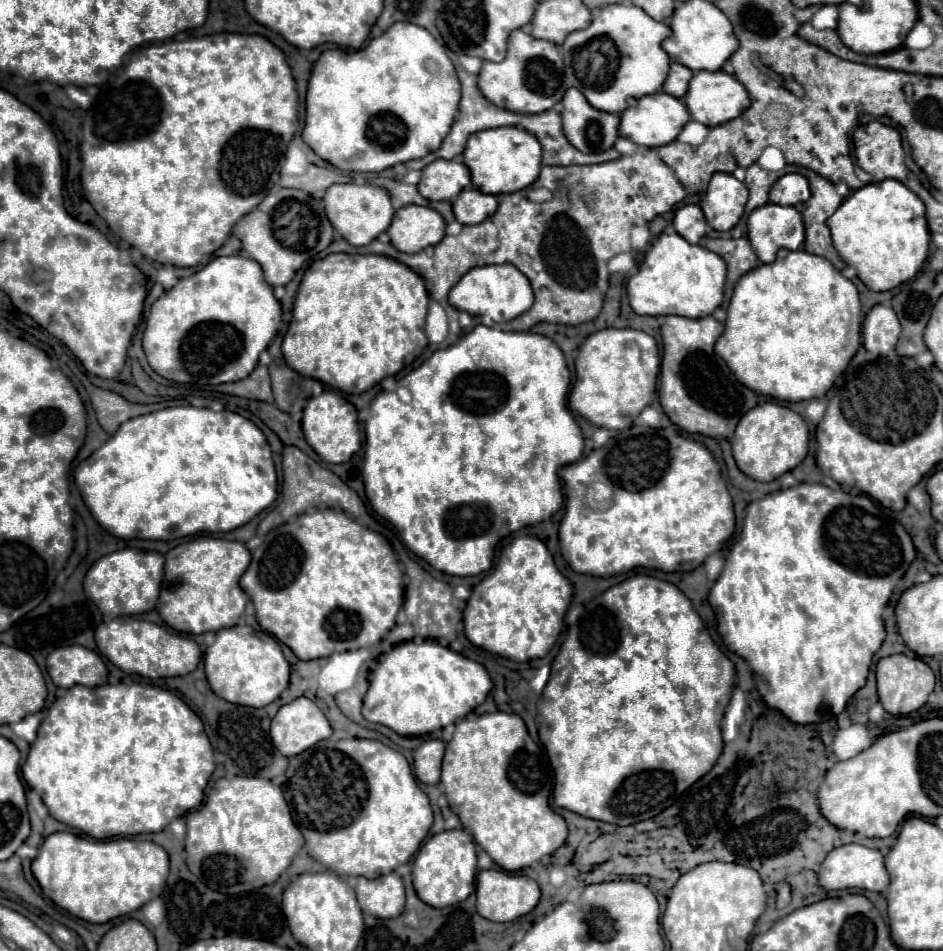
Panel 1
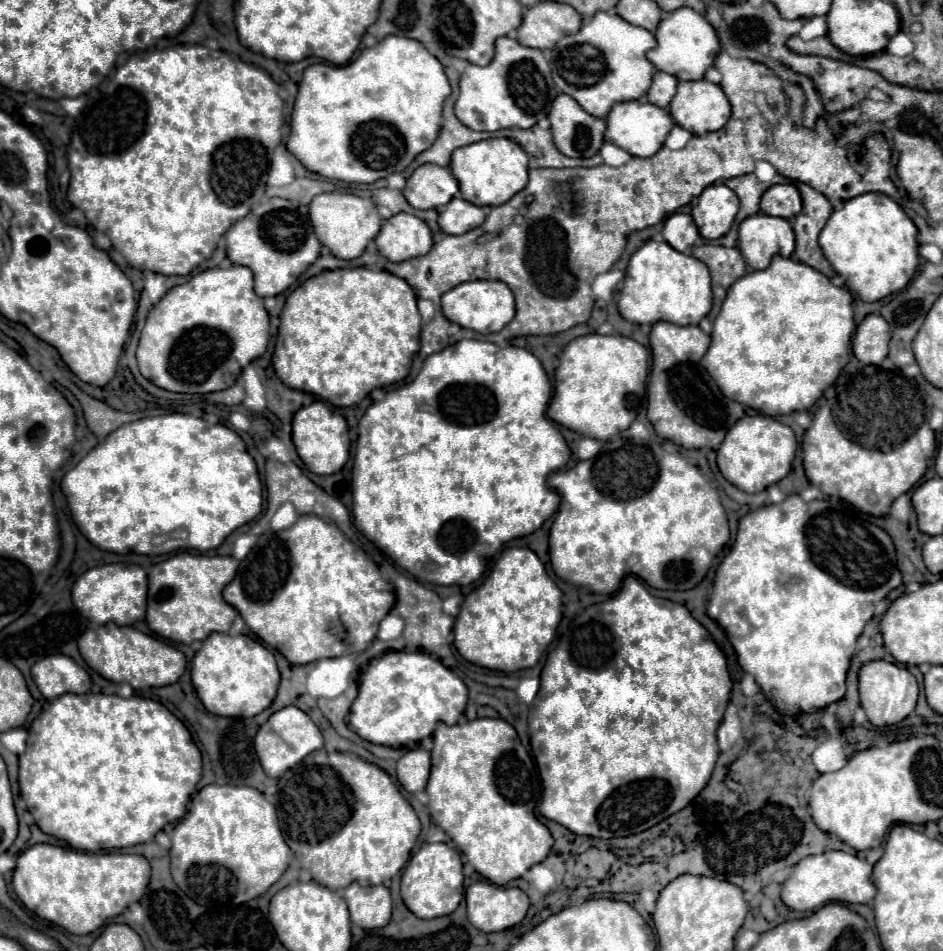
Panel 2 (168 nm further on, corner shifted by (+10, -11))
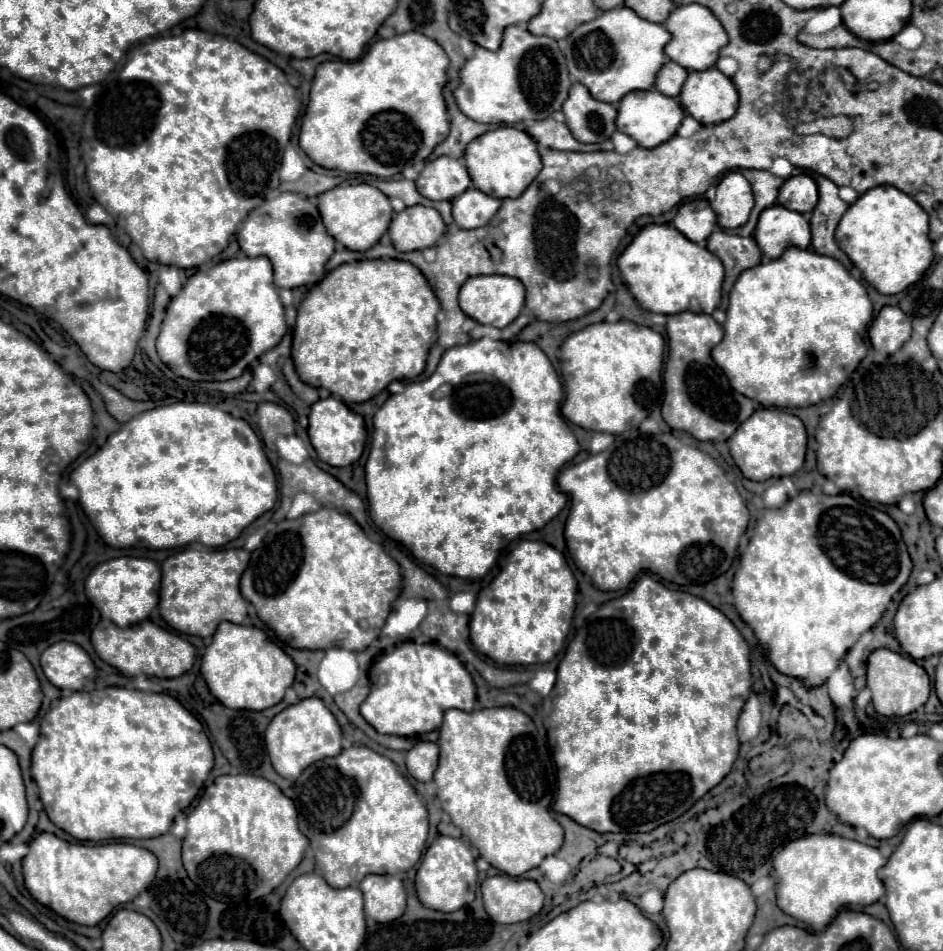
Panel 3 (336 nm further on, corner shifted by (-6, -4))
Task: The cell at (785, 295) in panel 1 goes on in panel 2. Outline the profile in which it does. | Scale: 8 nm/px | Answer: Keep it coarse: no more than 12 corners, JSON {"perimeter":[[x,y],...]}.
{"perimeter":[[774,256],[732,288],[700,366],[766,416],[848,364],[852,294]]}

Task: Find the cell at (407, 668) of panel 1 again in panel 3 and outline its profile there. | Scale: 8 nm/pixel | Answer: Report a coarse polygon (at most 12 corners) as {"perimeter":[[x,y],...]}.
{"perimeter":[[404,641],[370,669],[362,717],[382,735],[440,729],[476,685],[440,645]]}

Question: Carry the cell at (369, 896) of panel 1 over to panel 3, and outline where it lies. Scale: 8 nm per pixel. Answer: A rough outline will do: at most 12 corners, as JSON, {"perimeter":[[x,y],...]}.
{"perimeter":[[368,875],[360,883],[364,913],[378,923],[402,917],[400,877]]}

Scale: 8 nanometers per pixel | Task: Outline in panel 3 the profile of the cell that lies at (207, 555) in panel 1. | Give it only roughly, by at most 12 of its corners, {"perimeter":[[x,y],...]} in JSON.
{"perimeter":[[184,549],[162,563],[160,615],[212,637],[242,623],[246,549]]}

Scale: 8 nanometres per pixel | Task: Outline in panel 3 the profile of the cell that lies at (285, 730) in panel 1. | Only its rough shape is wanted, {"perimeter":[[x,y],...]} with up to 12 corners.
{"perimeter":[[322,699],[280,711],[266,751],[278,775],[342,751],[342,731]]}

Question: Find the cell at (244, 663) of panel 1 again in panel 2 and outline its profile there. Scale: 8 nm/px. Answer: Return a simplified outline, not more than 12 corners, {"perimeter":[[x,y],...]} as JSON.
{"perimeter":[[212,632],[190,674],[216,716],[256,716],[280,684],[274,654]]}

